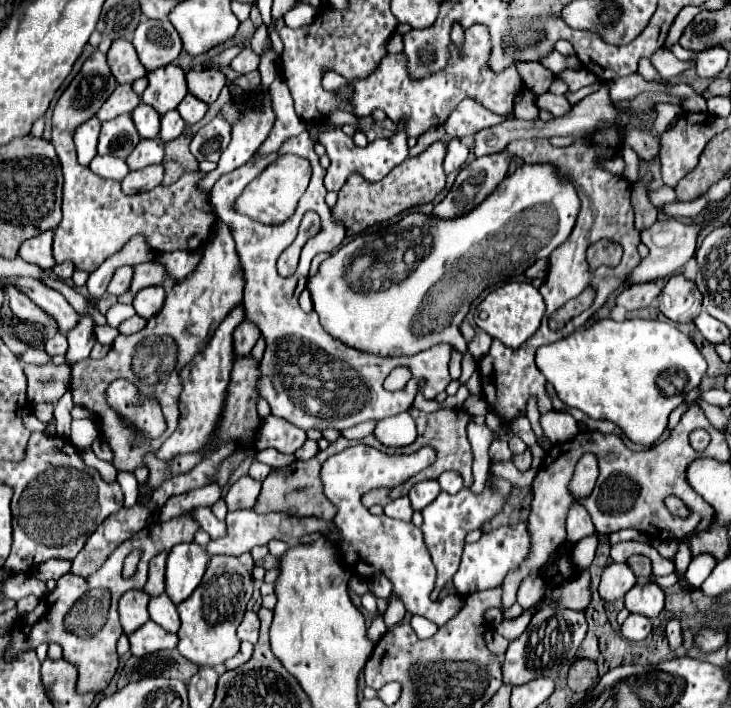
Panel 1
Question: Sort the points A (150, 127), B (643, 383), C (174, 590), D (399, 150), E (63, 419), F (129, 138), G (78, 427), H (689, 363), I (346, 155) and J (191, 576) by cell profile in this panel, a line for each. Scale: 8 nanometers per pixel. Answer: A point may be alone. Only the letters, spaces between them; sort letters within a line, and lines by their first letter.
A
B H
C J
D I
E
F
G

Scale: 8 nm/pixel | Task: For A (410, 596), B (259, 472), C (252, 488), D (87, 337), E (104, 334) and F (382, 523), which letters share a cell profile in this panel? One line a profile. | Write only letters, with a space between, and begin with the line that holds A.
A F
B
C
D
E

